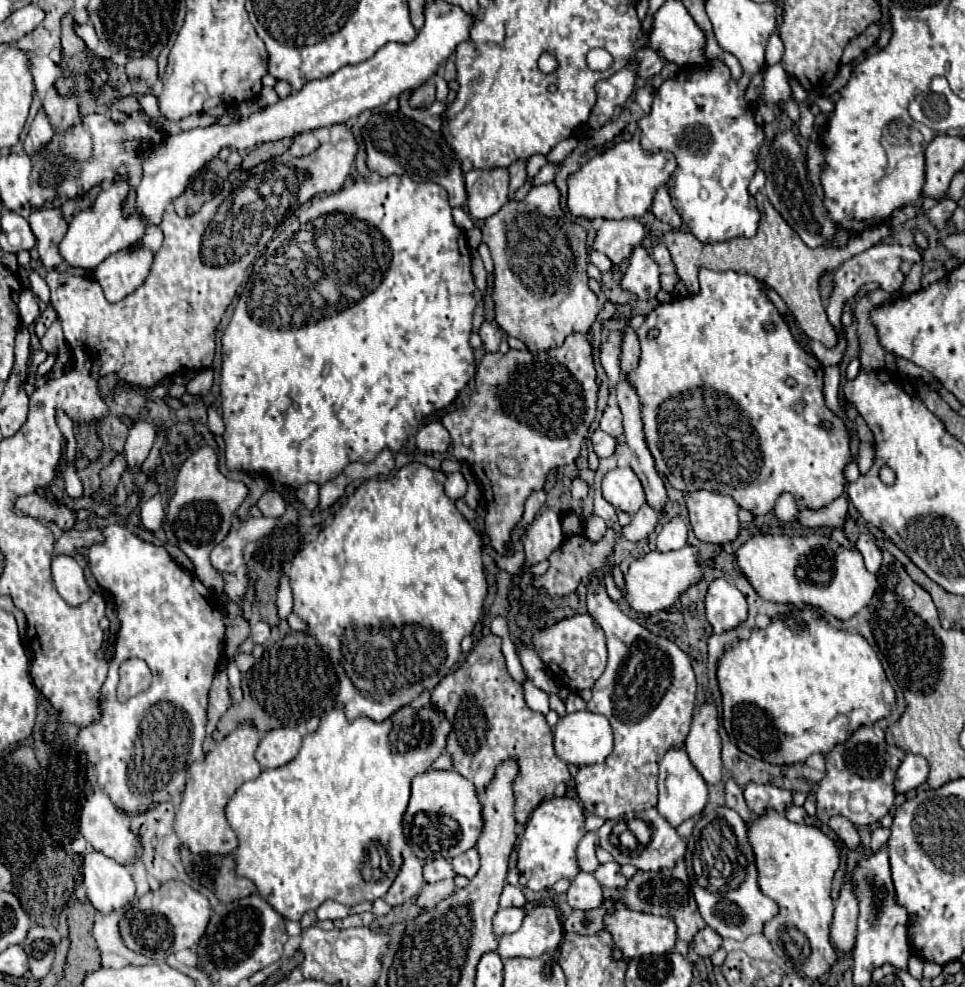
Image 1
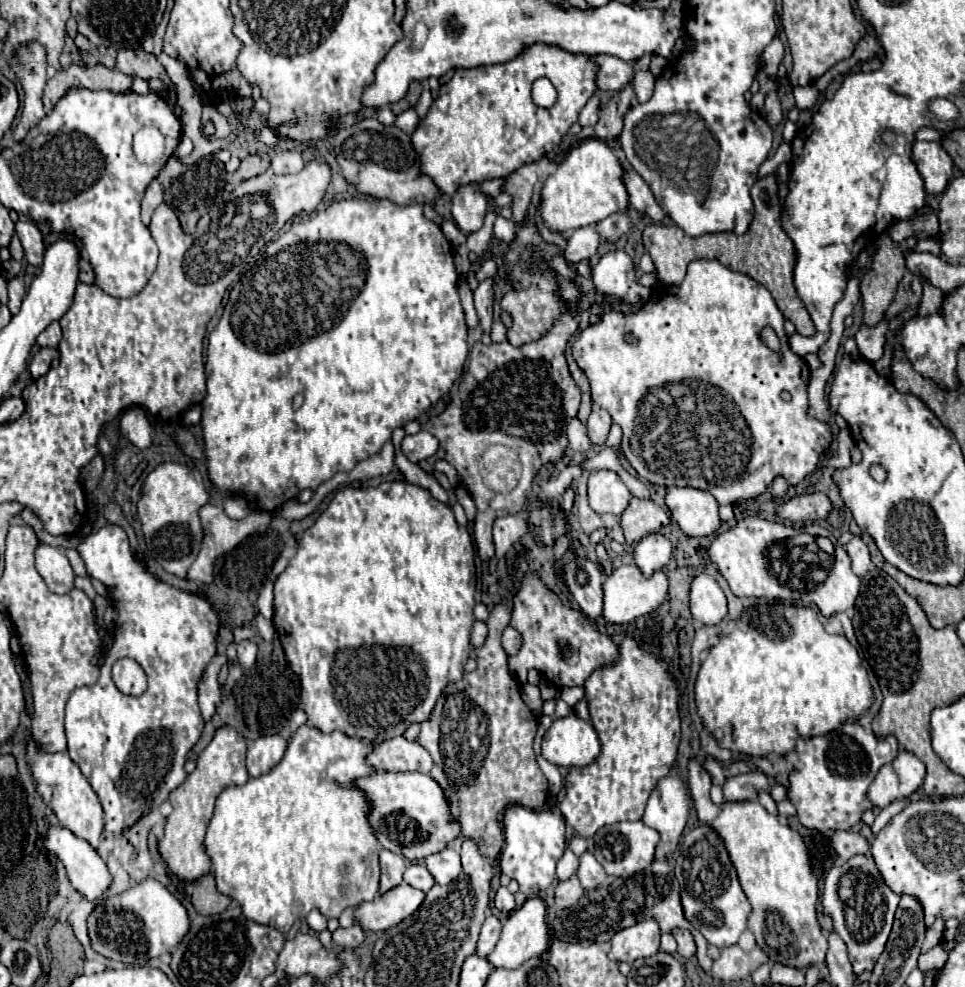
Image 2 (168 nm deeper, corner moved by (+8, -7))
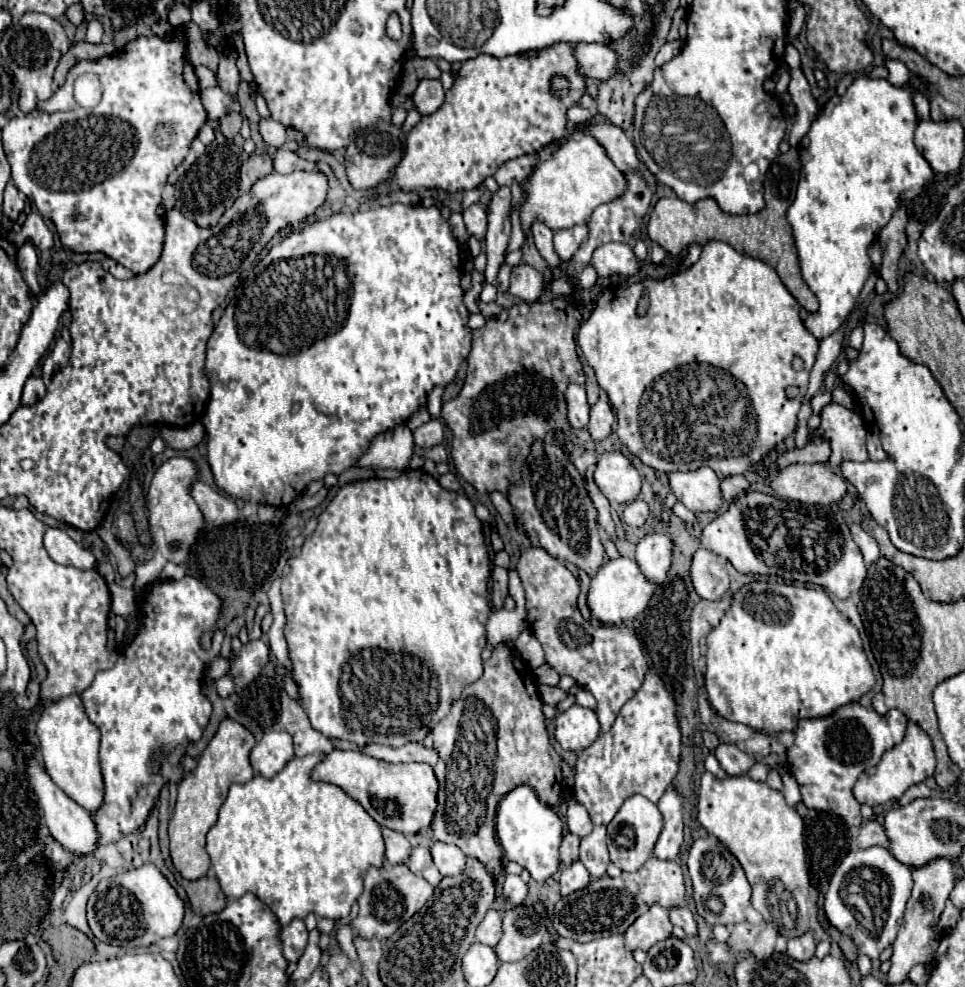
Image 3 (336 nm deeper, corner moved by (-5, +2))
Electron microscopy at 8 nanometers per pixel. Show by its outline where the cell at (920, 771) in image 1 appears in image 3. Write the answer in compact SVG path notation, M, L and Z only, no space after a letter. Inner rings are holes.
M908 723L904 741L900 745L896 745L894 749L890 749L888 753L884 753L880 765L866 771L858 779L858 783L854 787L854 797L858 799L858 803L870 805L870 807L886 803L890 799L900 799L908 787L932 777L934 767L936 767L936 757L934 757L934 747L930 743L930 737L916 723Z

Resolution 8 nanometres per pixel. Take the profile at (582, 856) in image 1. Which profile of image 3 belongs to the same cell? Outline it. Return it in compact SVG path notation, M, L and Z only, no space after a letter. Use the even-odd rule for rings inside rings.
M566 833L562 839L562 845L560 845L560 859L562 859L564 867L578 861L578 849L580 849L580 837Z

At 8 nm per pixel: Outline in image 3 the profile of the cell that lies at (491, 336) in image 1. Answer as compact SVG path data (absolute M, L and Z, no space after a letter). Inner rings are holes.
M500 187L488 207L488 233L486 233L486 283L498 287L498 271L504 265L506 247L510 241L510 201L512 191L510 187Z

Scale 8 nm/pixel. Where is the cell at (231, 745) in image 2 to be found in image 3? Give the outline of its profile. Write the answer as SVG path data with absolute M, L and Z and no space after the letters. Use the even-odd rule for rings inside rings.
M224 719L214 739L204 749L198 761L198 767L190 771L178 785L178 801L168 825L168 835L170 835L172 863L184 879L200 879L208 873L210 859L206 851L206 835L218 819L218 811L226 799L228 787L232 783L248 783L254 777L254 771L248 759L254 745L256 745L256 739L244 725L232 719Z

